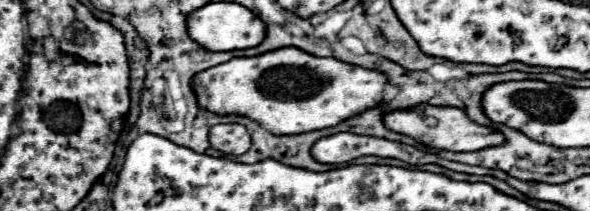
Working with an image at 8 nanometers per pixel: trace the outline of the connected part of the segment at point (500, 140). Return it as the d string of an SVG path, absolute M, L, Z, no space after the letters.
M419 105L417 109L393 111L393 113L385 115L385 127L391 131L409 135L427 147L445 149L445 151L481 151L481 149L505 143L505 137L499 131L493 131L491 127L477 125L475 121L471 121L467 117L467 113L463 109L457 109L457 107Z

